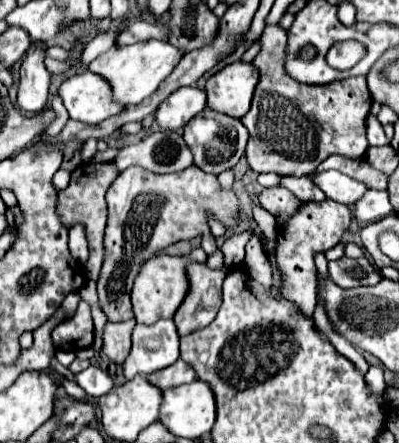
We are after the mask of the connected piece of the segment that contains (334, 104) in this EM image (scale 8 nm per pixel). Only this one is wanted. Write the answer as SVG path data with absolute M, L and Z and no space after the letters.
M268 25L260 37L262 49L252 61L260 71L260 81L250 111L242 123L250 131L246 159L256 173L280 173L302 177L330 155L362 157L366 153L366 115L372 97L364 77L348 77L328 85L306 85L294 81L286 71L288 33L280 25Z

